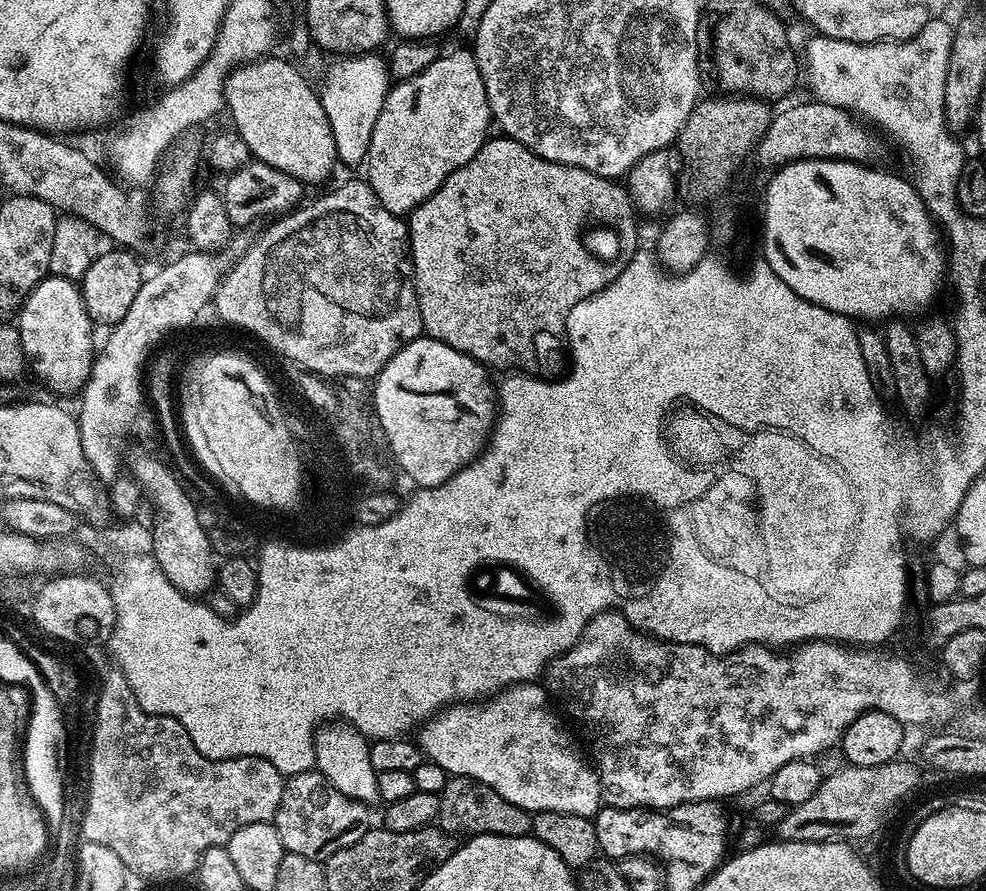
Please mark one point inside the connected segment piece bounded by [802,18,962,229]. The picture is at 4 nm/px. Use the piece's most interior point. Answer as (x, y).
(900, 87)

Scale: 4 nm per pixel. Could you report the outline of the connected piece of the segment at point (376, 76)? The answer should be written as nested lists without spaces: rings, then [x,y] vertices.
[[[353,54],[333,61],[324,72],[324,81],[318,84],[322,110],[330,120],[337,161],[341,165],[363,165],[368,159],[370,134],[374,134],[374,122],[378,122],[382,102],[388,96],[388,66],[385,57],[380,54]]]

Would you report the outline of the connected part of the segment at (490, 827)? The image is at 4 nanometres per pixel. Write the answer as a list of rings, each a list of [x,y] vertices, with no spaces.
[[[453,776],[447,782],[449,784],[444,789],[439,789],[438,792],[440,797],[438,827],[441,832],[446,832],[453,838],[471,838],[485,836],[486,834],[494,834],[495,836],[527,836],[531,833],[533,813],[527,812],[522,806],[514,806],[514,802],[506,802],[503,792],[490,790],[490,786],[465,776]]]

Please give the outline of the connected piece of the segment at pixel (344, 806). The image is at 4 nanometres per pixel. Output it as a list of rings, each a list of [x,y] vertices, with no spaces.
[[[313,770],[285,779],[274,823],[285,853],[302,854],[305,858],[323,862],[338,850],[354,846],[362,834],[373,828],[372,812],[369,805],[346,798],[342,790],[334,790],[321,772]]]

